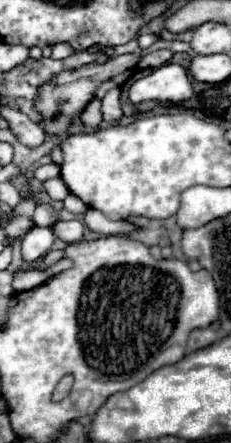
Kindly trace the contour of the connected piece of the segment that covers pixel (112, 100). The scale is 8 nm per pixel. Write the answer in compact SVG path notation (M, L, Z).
M112 88L102 98L102 118L108 120L108 122L116 122L122 116L118 96L120 96L120 88Z

